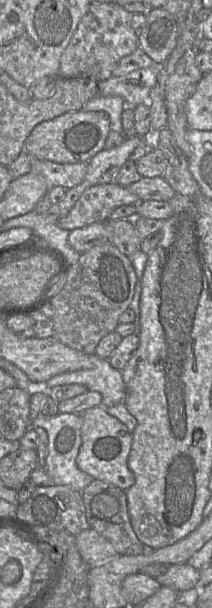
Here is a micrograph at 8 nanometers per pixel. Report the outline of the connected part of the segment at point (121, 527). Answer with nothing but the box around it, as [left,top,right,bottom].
[81,479,144,555]

